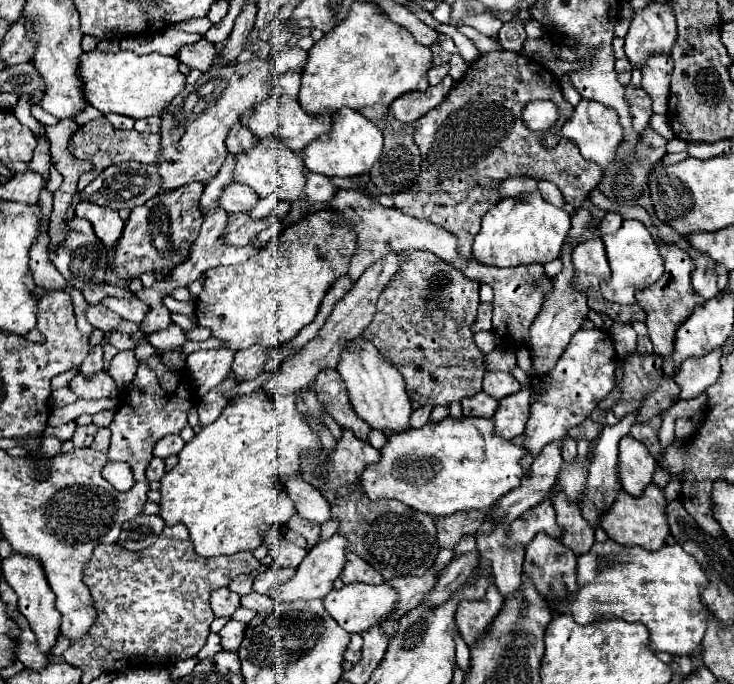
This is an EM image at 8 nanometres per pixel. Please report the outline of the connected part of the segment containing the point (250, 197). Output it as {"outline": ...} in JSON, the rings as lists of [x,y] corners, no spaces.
{"outline":[[[230,184],[226,190],[222,190],[222,196],[218,198],[218,206],[224,208],[228,214],[232,212],[250,212],[254,204],[258,202],[258,196],[244,184]]]}

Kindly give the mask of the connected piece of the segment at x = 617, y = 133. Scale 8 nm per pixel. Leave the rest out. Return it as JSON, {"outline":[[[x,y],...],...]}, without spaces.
{"outline":[[[582,98],[580,104],[576,106],[572,118],[562,126],[560,135],[552,135],[547,133],[542,141],[542,144],[547,148],[553,148],[557,145],[558,139],[568,138],[568,140],[574,140],[580,148],[580,154],[584,158],[590,158],[594,160],[596,164],[600,164],[602,168],[606,168],[614,156],[616,156],[616,150],[618,150],[618,144],[622,142],[622,126],[618,124],[618,114],[612,110],[612,108],[606,108],[604,104],[600,102],[594,102],[594,100],[588,100],[588,98]]]}

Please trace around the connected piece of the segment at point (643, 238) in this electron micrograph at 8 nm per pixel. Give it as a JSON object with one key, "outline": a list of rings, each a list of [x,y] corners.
{"outline":[[[624,220],[620,230],[616,230],[614,234],[602,236],[602,240],[606,246],[612,274],[610,274],[610,280],[606,280],[606,284],[602,284],[600,292],[602,292],[604,300],[608,300],[608,302],[634,304],[634,292],[638,288],[646,288],[646,286],[654,284],[654,280],[658,280],[658,276],[662,276],[662,272],[664,272],[664,260],[654,244],[654,238],[648,234],[648,228],[642,222]]]}

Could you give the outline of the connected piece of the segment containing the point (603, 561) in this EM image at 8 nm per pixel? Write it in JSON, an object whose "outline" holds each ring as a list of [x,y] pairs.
{"outline":[[[614,540],[596,542],[590,552],[576,558],[576,576],[578,590],[566,596],[564,600],[556,596],[548,596],[548,606],[556,614],[570,614],[578,624],[590,624],[598,620],[620,618],[626,622],[642,622],[650,632],[650,650],[654,652],[670,652],[680,656],[690,656],[700,648],[700,640],[708,626],[708,610],[700,598],[698,586],[706,584],[706,574],[696,562],[694,556],[686,554],[680,544],[662,546],[656,552],[648,552],[640,546],[624,548]]]}

